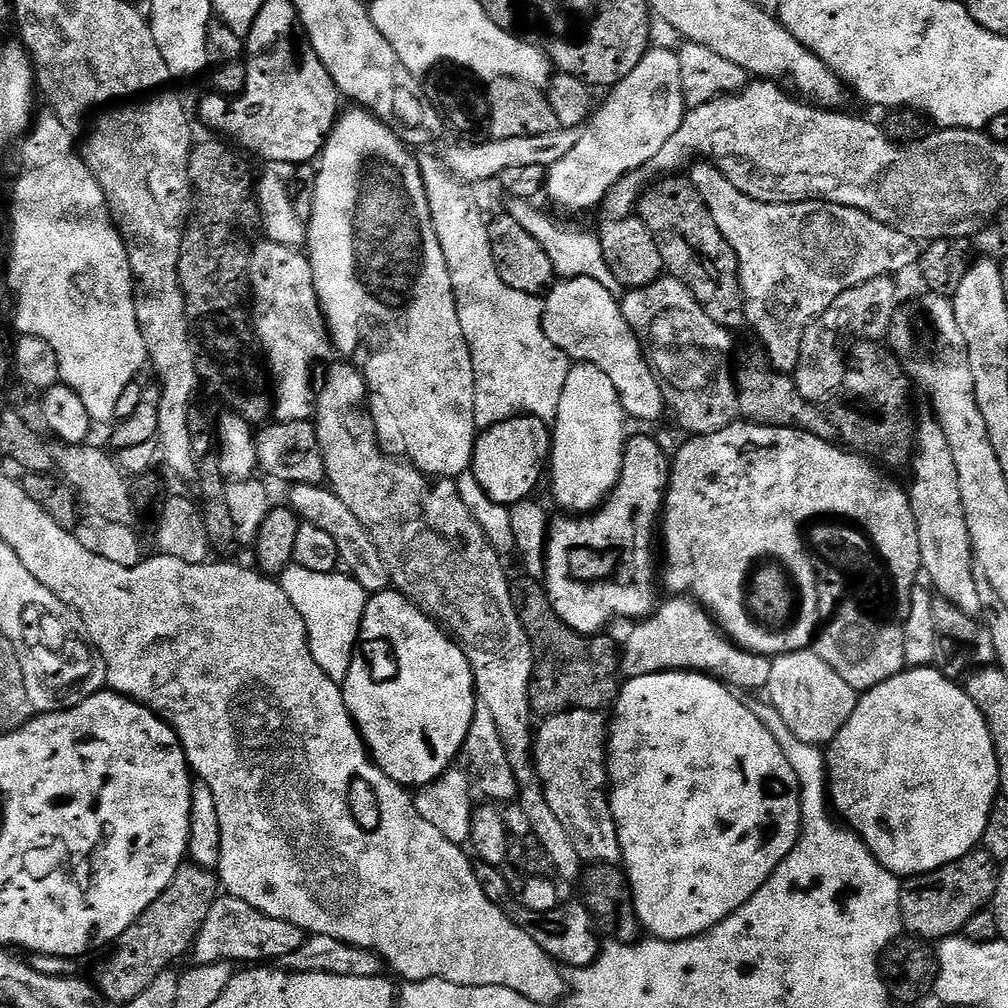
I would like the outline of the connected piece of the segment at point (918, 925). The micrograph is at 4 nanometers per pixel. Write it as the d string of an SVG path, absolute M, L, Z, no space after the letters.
M983 850L967 852L961 860L950 862L933 872L924 872L903 881L900 890L900 918L905 933L920 937L927 942L939 942L965 931L964 927L983 910L991 905L996 898L996 881L998 864L990 853Z

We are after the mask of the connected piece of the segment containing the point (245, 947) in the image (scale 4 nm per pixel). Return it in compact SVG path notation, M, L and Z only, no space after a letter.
M227 894L217 895L216 901L212 903L206 928L207 931L212 931L208 940L212 943L211 959L213 961L225 959L225 948L226 951L232 952L233 961L276 962L286 954L292 954L294 950L298 950L298 946L302 946L302 942L306 939L306 934L298 926L290 922L282 922L278 918L270 918L254 906Z

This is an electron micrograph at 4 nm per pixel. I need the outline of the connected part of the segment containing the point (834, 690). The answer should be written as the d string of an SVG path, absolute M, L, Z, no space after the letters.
M812 650L791 652L775 657L770 670L770 682L766 689L766 699L778 710L782 722L794 730L802 742L817 746L827 746L840 733L842 726L854 714L858 693L839 674L834 674L826 662L821 663Z

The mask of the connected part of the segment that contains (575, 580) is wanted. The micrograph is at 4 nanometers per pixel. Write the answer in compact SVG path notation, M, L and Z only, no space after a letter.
M636 436L627 441L624 445L624 465L620 471L620 477L616 483L616 488L609 494L608 499L595 509L591 514L564 514L561 520L553 519L550 524L550 531L547 535L547 553L545 555L545 574L543 583L548 584L546 595L548 603L556 612L556 615L564 621L566 626L570 626L576 632L585 634L596 634L607 626L611 620L628 620L627 622L639 622L647 616L651 616L658 607L656 600L656 584L658 588L658 556L652 553L652 532L651 528L657 527L662 516L664 498L668 495L668 481L670 479L670 456L664 453L664 448L652 436Z

